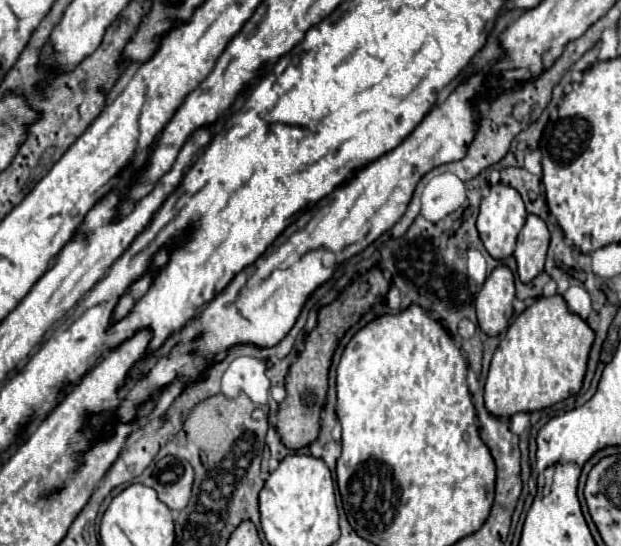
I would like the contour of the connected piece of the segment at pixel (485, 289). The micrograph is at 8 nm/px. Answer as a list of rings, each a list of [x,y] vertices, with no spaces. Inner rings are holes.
[[[498,266],[484,282],[476,298],[478,326],[488,336],[498,336],[508,328],[514,314],[514,276],[506,266]]]

